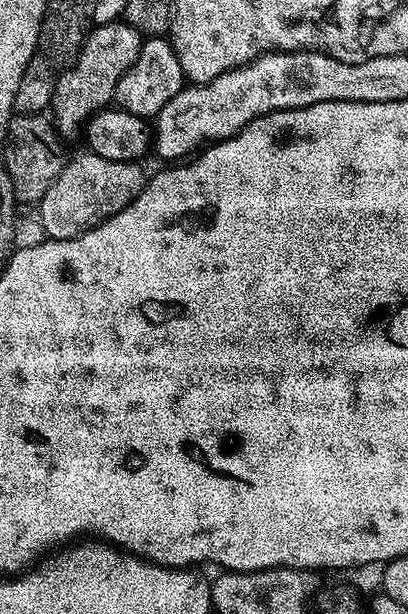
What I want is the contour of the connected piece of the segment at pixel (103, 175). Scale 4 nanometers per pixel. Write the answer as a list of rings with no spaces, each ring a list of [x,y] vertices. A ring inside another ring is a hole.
[[[82,151],[79,157],[65,162],[56,179],[42,196],[42,229],[47,238],[63,241],[79,237],[82,233],[104,224],[109,217],[124,211],[140,195],[146,184],[147,174],[142,174],[141,164],[132,161],[104,159],[89,151]]]

